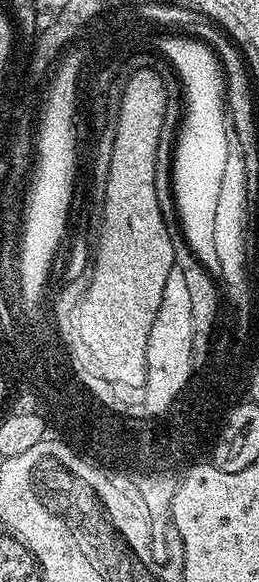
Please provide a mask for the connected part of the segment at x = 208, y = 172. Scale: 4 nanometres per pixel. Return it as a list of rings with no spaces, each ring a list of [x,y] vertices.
[[[174,37],[168,42],[163,42],[158,53],[170,63],[171,69],[179,78],[179,84],[182,86],[182,101],[185,103],[181,125],[173,147],[171,164],[171,186],[175,190],[175,207],[179,213],[179,222],[183,225],[183,242],[195,253],[194,261],[198,265],[208,272],[215,272],[219,270],[219,264],[216,245],[213,244],[213,220],[216,219],[218,192],[228,151],[226,122],[229,114],[225,109],[225,71],[218,54],[204,42],[200,42],[198,38]]]

